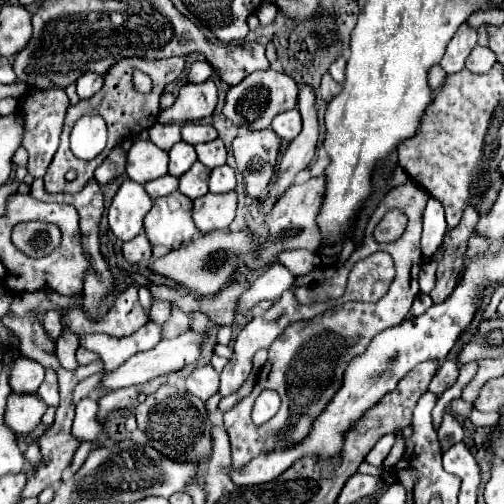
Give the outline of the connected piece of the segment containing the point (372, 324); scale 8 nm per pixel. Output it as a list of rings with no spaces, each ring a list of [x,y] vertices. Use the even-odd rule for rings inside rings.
[[[411,179],[407,183],[391,189],[385,195],[385,199],[381,201],[381,205],[377,207],[377,211],[373,213],[373,217],[369,219],[363,245],[353,251],[353,255],[349,257],[349,261],[345,265],[329,265],[329,267],[321,267],[321,269],[317,267],[311,273],[295,279],[295,285],[291,289],[293,289],[295,297],[299,299],[299,303],[315,303],[315,301],[341,297],[345,293],[347,275],[349,275],[351,267],[357,261],[373,255],[375,251],[389,253],[395,263],[395,279],[383,299],[379,299],[375,303],[335,305],[333,309],[325,311],[323,315],[319,315],[311,321],[297,321],[297,323],[289,325],[283,331],[283,335],[277,337],[277,341],[269,347],[267,363],[259,371],[259,377],[263,381],[255,383],[255,389],[251,391],[251,395],[241,399],[231,411],[225,413],[225,431],[231,439],[233,465],[245,465],[247,461],[251,461],[251,457],[257,457],[259,453],[269,453],[269,451],[283,449],[287,445],[301,441],[307,435],[307,431],[311,429],[313,419],[321,413],[321,409],[325,409],[327,401],[335,395],[337,387],[341,385],[345,361],[353,359],[355,355],[361,355],[377,333],[385,331],[387,327],[395,327],[405,319],[405,315],[409,313],[409,309],[419,293],[417,277],[419,277],[419,271],[423,265],[419,239],[421,239],[421,215],[423,215],[423,205],[427,203],[427,197],[429,197],[429,193],[423,187],[415,185]],[[393,209],[407,215],[409,221],[407,221],[405,233],[397,241],[379,243],[379,241],[375,241],[373,231],[375,231],[377,223],[383,219],[383,215]],[[265,389],[277,391],[281,395],[283,403],[281,403],[281,409],[277,411],[277,415],[269,423],[257,427],[251,421],[251,409],[253,409],[253,403],[259,397],[259,393]]]

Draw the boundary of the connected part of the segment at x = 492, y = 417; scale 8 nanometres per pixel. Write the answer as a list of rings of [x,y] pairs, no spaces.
[[[471,409],[471,423],[477,427],[493,427],[499,421],[497,413],[481,413],[477,409]]]

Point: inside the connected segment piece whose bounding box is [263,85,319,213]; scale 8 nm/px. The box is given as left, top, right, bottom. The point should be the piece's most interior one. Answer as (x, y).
(300, 153)

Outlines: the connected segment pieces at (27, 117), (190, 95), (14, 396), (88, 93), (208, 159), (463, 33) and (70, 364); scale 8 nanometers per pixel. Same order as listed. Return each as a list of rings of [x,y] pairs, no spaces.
[[[47,89],[47,91],[31,91],[21,101],[21,117],[23,117],[23,147],[29,153],[27,171],[33,177],[45,177],[47,167],[59,147],[59,135],[63,127],[63,117],[69,107],[69,99],[63,89]]]
[[[213,79],[203,83],[183,83],[175,103],[161,111],[159,123],[187,123],[213,115],[217,105],[217,87]]]
[[[11,393],[7,399],[5,425],[15,435],[29,435],[41,423],[41,417],[45,411],[47,411],[47,405],[39,395]]]
[[[87,73],[87,75],[79,77],[79,81],[77,81],[77,95],[81,99],[89,99],[101,87],[103,87],[103,75],[99,75],[99,73]]]
[[[215,139],[211,143],[199,143],[199,145],[195,145],[195,151],[197,151],[199,161],[209,169],[223,165],[227,159],[227,151],[225,151],[225,145],[221,139]]]
[[[463,23],[455,37],[451,39],[451,43],[447,45],[447,51],[441,59],[441,67],[447,71],[447,73],[457,73],[465,67],[465,59],[469,57],[471,49],[477,45],[477,31],[469,25],[469,23]]]
[[[63,331],[56,342],[56,355],[63,369],[76,369],[79,365],[76,359],[76,350],[80,346],[79,336],[71,331]]]

